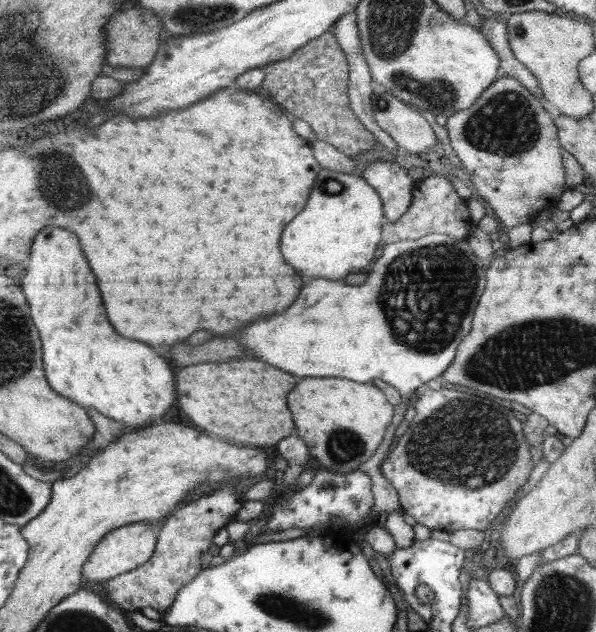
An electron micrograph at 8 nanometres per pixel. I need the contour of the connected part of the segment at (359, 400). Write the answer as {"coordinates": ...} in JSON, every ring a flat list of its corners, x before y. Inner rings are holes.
{"coordinates":[[312,378,300,379,300,383,288,393,288,407,292,411,296,431,308,443,311,458,316,459,327,470,338,473,350,473,372,457,372,453,384,440,386,428,392,423,394,406,387,400,383,391,373,383,358,383,346,378]]}

